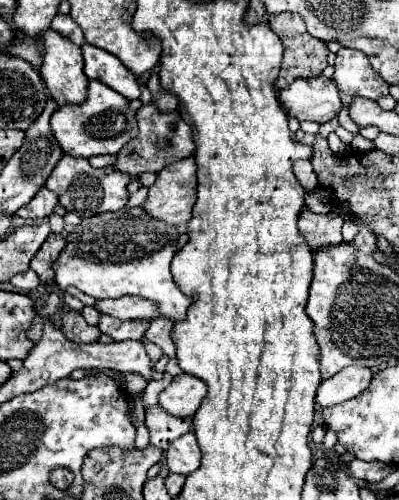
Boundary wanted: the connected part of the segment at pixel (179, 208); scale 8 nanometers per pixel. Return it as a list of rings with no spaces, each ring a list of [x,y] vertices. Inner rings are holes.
[[[190,155],[164,167],[156,183],[148,189],[144,209],[148,215],[184,227],[192,219],[192,205],[196,203],[196,159]]]

